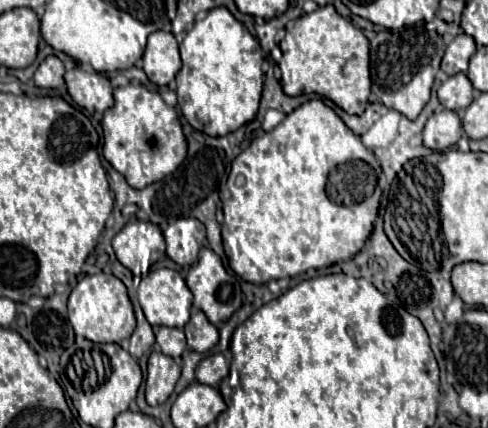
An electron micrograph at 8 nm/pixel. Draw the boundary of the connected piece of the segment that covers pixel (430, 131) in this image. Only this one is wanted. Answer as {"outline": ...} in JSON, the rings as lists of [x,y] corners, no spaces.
{"outline":[[[435,111],[423,129],[423,145],[433,151],[445,151],[457,145],[461,135],[461,121],[455,111]]]}

